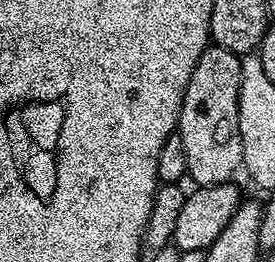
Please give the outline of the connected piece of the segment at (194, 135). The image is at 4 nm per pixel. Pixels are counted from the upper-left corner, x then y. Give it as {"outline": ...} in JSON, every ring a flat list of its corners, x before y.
{"outline":[[211,44,200,55,196,63,196,71,192,71,192,79,188,79,188,87,184,91,182,110,178,116,176,136,184,143,186,156,186,172,195,186,224,185,231,180,234,172,242,169,242,140,240,139,240,123,238,122,238,96,240,95,240,67,242,57,228,51,224,47]]}

